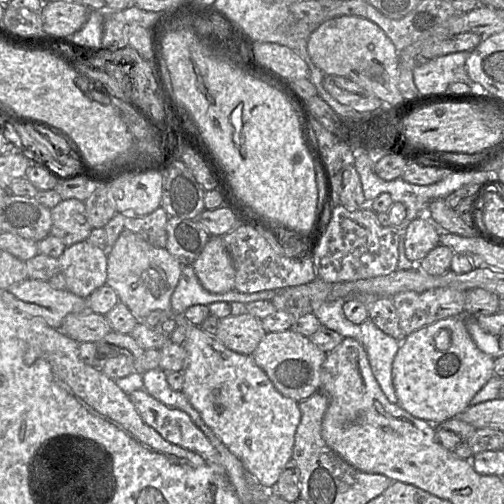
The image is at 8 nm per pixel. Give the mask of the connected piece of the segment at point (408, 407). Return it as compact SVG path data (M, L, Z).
M453 316L406 336L392 363L397 405L429 424L452 419L470 406L474 395L494 375L494 358L482 352L468 333L464 317Z

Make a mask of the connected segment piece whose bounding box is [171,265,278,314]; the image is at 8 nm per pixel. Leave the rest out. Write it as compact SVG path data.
M183 265L180 280L171 297L171 308L174 314L184 314L191 306L209 306L214 302L239 302L248 304L260 300L271 301L277 292L277 290L264 290L250 294L232 290L223 294L210 293L201 285L193 266Z

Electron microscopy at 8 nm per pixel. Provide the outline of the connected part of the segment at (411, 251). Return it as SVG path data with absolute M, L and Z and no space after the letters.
M428 217L416 218L407 227L404 249L410 261L421 261L438 245L439 235Z

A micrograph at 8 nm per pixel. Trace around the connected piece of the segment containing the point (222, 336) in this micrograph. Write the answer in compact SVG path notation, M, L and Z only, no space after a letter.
M246 313L220 319L216 337L228 349L251 355L266 334L262 321Z

